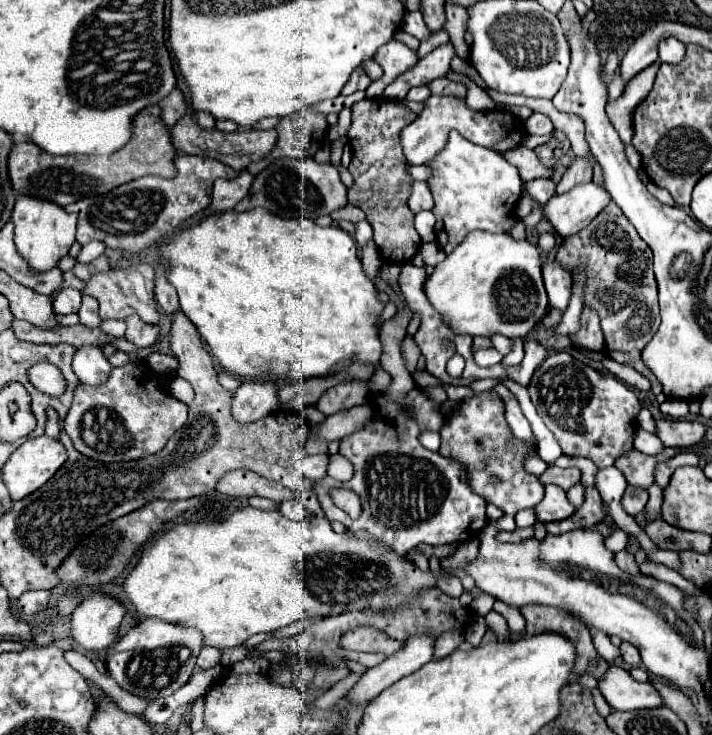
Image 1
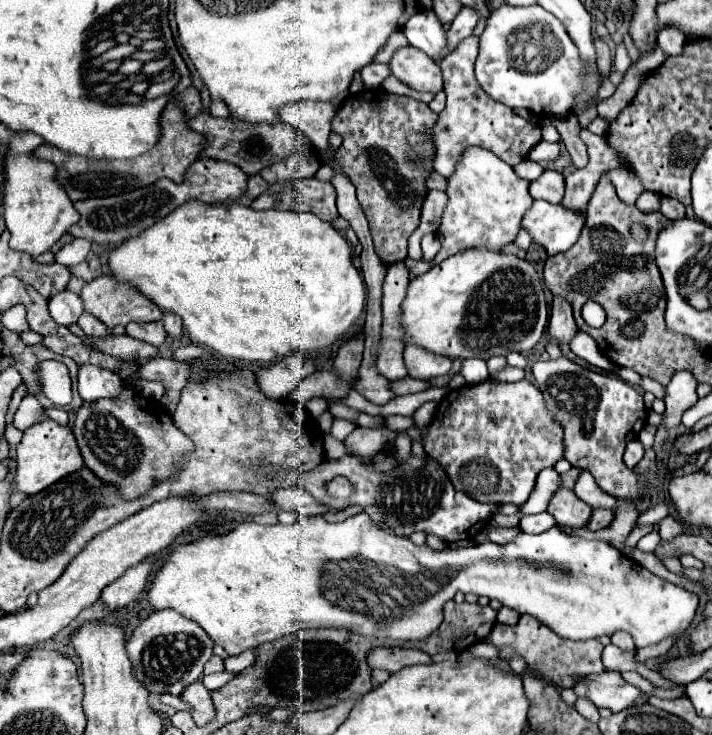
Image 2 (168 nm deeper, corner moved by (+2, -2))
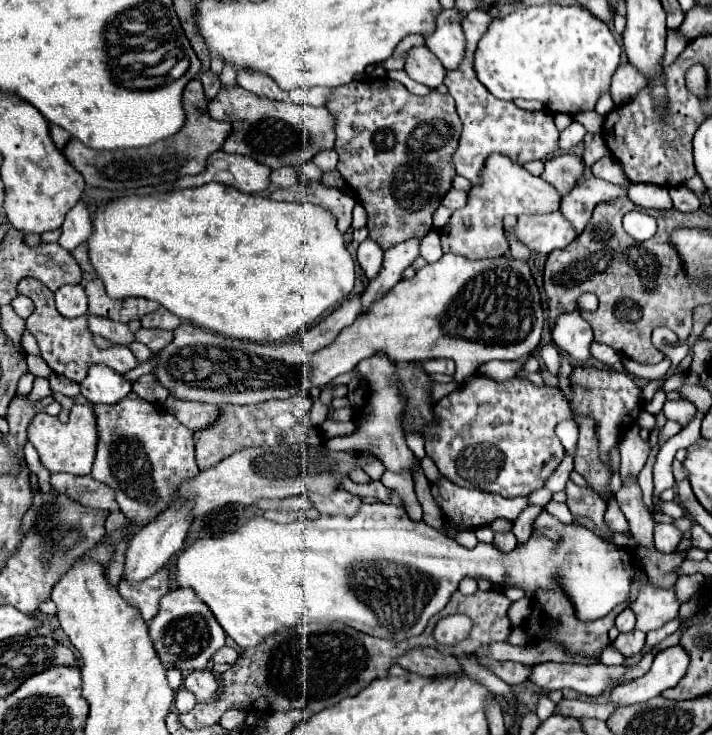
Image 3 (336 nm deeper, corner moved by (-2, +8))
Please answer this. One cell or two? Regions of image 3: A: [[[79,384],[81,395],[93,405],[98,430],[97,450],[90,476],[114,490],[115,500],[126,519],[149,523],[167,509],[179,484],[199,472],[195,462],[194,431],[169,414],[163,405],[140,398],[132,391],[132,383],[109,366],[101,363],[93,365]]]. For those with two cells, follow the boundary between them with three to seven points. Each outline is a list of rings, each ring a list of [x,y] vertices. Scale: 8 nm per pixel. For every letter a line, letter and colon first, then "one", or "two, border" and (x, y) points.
A: two, border (131, 391), (113, 404), (93, 405)

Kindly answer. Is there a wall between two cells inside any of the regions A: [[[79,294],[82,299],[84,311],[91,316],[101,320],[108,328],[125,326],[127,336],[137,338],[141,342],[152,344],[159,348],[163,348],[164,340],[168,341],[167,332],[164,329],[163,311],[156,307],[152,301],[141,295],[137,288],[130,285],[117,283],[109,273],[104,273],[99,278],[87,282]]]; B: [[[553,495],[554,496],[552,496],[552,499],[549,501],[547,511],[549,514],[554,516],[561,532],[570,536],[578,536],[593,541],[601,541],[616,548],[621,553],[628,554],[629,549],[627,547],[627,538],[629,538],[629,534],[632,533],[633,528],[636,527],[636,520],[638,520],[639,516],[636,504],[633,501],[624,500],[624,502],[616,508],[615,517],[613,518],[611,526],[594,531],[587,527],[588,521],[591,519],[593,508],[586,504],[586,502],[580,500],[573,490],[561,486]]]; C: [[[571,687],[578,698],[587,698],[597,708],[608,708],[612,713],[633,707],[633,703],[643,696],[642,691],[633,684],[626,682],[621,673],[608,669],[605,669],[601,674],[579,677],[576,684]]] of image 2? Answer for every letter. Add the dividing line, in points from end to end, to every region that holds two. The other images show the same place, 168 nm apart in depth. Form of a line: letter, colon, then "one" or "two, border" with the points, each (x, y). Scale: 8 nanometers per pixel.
A: two, border (160, 319), (145, 322), (132, 321), (125, 326)
B: two, border (558, 525), (569, 525), (574, 528), (586, 526)
C: one

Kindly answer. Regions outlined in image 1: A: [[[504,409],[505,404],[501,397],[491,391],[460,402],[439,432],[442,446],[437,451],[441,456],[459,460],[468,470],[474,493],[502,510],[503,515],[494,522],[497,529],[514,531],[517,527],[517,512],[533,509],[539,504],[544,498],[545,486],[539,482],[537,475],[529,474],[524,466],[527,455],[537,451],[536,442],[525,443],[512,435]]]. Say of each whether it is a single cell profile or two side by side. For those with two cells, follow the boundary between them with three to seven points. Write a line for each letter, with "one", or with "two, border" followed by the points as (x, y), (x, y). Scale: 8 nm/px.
A: one

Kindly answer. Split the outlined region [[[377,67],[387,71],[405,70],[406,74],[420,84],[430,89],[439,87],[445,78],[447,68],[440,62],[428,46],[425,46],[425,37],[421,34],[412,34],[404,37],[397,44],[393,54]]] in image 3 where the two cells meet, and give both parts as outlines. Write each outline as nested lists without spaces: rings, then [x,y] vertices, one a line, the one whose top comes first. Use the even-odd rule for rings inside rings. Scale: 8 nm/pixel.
[[[421,34],[408,35],[397,44],[393,54],[389,56],[387,60],[383,60],[382,63],[377,63],[376,66],[384,68],[384,70],[387,71],[402,70],[405,67],[407,52],[409,52],[413,46],[419,45],[425,45],[425,37]]]
[[[425,45],[413,46],[407,52],[403,70],[412,80],[430,89],[439,87],[447,72],[447,68]]]

